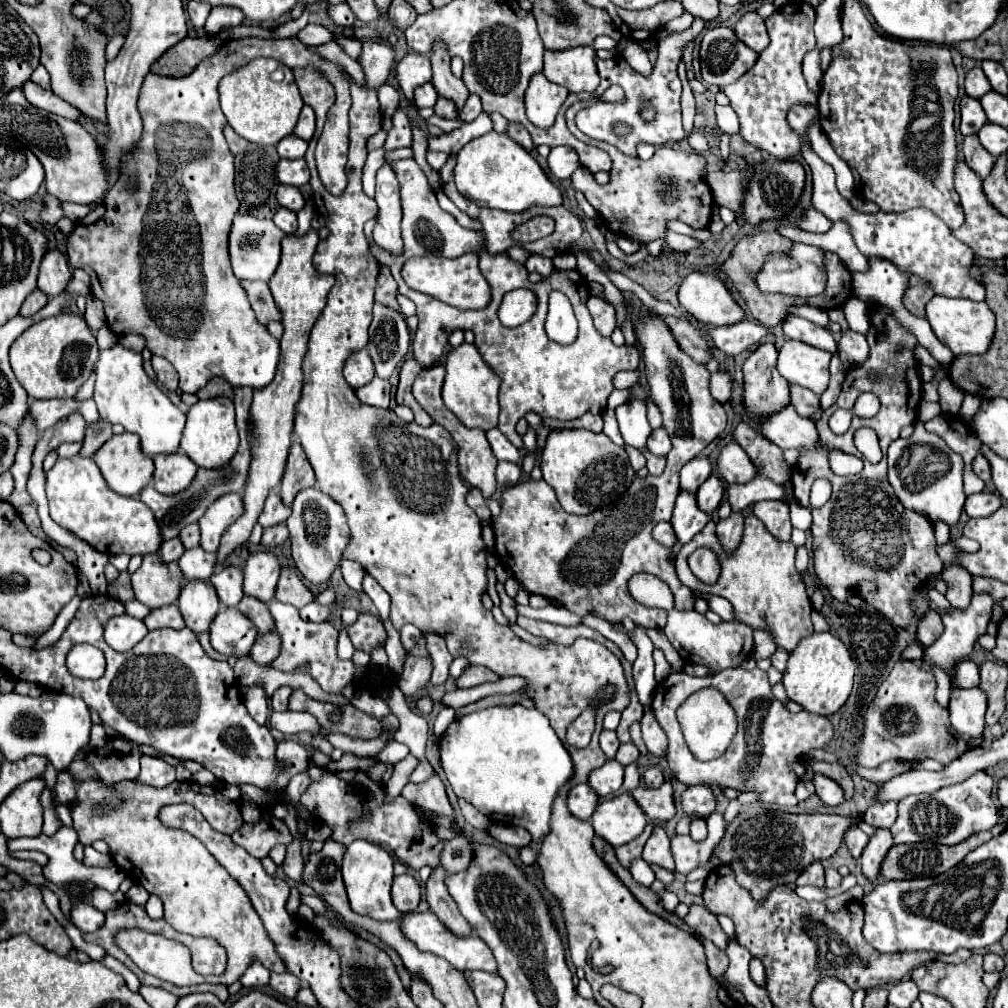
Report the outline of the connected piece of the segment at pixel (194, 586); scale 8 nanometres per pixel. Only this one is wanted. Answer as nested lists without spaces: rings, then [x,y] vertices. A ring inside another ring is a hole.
[[[187,579],[177,605],[181,609],[181,615],[185,617],[187,627],[195,633],[201,633],[209,629],[211,619],[217,615],[219,597],[215,595],[213,583],[201,579]]]

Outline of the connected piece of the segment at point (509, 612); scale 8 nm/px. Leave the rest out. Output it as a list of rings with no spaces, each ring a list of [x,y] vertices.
[[[497,583],[497,593],[499,593],[499,599],[501,599],[501,611],[507,615],[509,621],[515,621],[517,619],[517,609],[515,609],[517,603],[511,597],[507,597],[503,583]]]

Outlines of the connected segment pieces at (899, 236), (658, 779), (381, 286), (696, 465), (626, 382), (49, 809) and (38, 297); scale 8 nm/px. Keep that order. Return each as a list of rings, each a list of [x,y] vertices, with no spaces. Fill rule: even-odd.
[[[795,105],[795,107],[791,107],[791,111],[787,115],[789,127],[793,127],[793,131],[803,137],[803,153],[801,155],[813,173],[813,197],[811,197],[813,207],[833,221],[839,221],[839,219],[847,221],[851,225],[851,235],[853,235],[859,251],[865,257],[883,257],[883,259],[895,263],[897,267],[911,271],[913,275],[929,281],[931,289],[939,295],[983,301],[985,287],[969,275],[969,269],[975,259],[973,251],[965,243],[957,241],[951,235],[949,227],[937,215],[933,215],[927,209],[911,209],[911,211],[903,211],[903,213],[879,211],[875,215],[865,215],[865,213],[855,211],[847,203],[847,199],[843,199],[839,195],[833,167],[829,163],[825,163],[823,159],[819,159],[819,155],[815,155],[815,151],[811,151],[811,145],[807,141],[807,127],[815,119],[815,115],[817,115],[817,109],[809,107],[809,105]]]
[[[649,767],[649,769],[643,773],[643,779],[645,779],[645,785],[647,785],[647,787],[661,787],[661,785],[663,785],[663,773],[661,773],[661,769],[657,769],[657,767]]]
[[[381,267],[381,275],[377,279],[377,293],[375,297],[379,297],[379,301],[385,305],[385,307],[391,307],[391,309],[399,309],[397,301],[395,301],[395,293],[397,293],[397,283],[395,279],[391,277],[389,269]]]
[[[695,457],[681,469],[681,489],[695,493],[697,487],[711,475],[713,465],[707,457]]]
[[[620,371],[613,378],[613,385],[615,389],[628,389],[639,381],[640,372],[634,371]]]
[[[48,787],[44,789],[40,796],[43,808],[43,827],[42,834],[49,837],[53,836],[63,825],[58,819],[55,806],[52,804],[51,792]]]
[[[31,291],[31,295],[27,295],[27,299],[25,299],[19,315],[29,317],[29,315],[37,313],[41,307],[45,307],[45,303],[47,303],[47,295],[43,295],[41,291]]]

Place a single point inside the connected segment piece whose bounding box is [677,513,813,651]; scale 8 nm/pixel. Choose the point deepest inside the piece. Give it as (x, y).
(760, 580)

